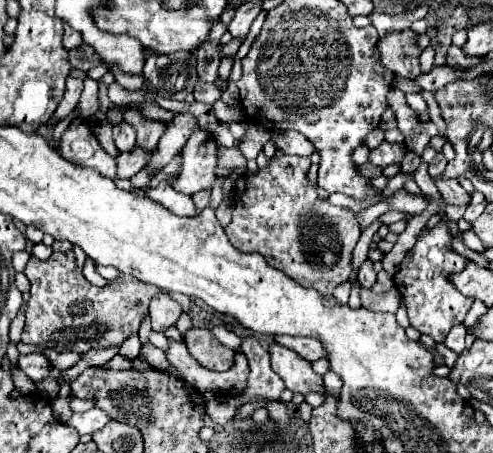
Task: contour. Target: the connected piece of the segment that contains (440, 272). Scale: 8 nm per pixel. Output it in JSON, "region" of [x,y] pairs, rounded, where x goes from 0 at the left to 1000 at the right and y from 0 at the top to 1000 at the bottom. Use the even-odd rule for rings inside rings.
{"region":[[[888,494],[876,508],[864,508],[848,525],[848,556],[828,556],[828,565],[807,587],[799,623],[824,671],[832,720],[852,737],[876,742],[884,755],[901,755],[917,720],[937,715],[945,689],[961,671],[961,658],[937,653],[925,631],[913,623],[913,605],[937,600],[945,592],[945,570],[921,556],[917,517],[905,494]]]}

